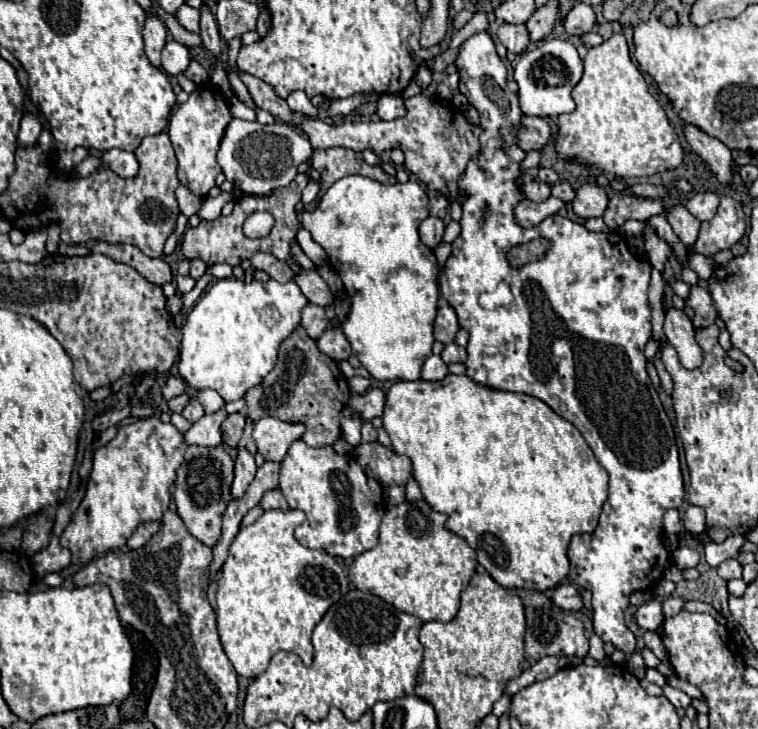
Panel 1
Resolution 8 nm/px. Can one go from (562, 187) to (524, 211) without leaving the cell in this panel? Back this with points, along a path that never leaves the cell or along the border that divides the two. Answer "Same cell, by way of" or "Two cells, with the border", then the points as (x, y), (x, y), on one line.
Two cells, with the border (551, 196), (554, 196), (555, 198), (562, 200), (567, 206)

